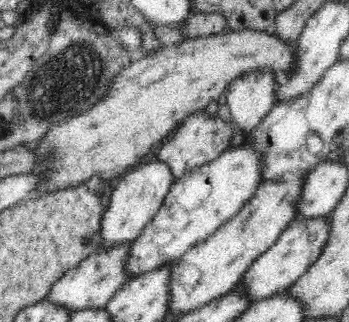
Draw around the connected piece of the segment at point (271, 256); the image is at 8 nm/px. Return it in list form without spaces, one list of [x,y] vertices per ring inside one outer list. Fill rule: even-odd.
[[[328,216],[306,219],[306,221],[297,218],[292,220],[277,240],[249,265],[238,281],[236,290],[252,302],[260,302],[260,299],[284,292],[284,289],[290,287],[307,270],[307,267],[316,261],[324,243],[327,242],[327,235]]]

